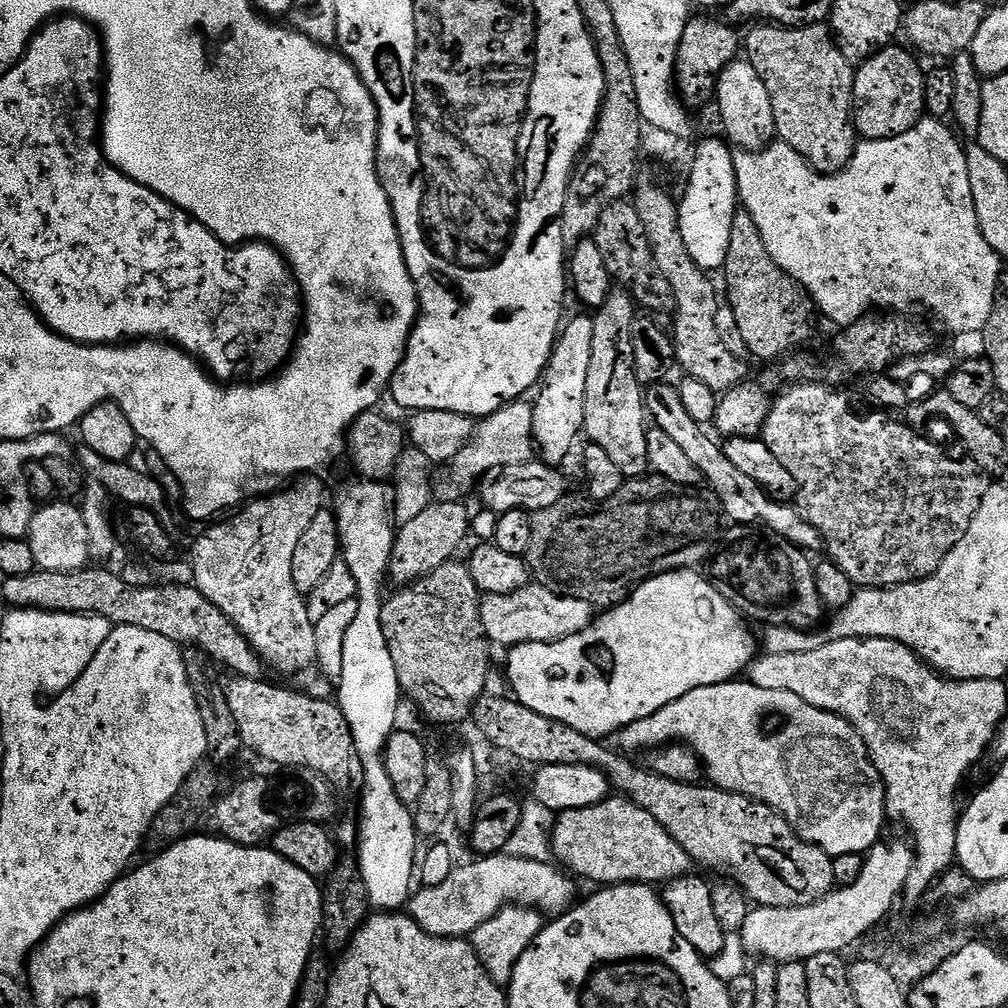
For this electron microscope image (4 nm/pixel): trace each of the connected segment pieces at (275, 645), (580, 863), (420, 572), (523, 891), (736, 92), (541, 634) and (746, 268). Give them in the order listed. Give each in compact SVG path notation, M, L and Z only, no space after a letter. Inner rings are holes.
M316 474L301 475L277 491L245 503L232 514L237 516L208 526L213 528L206 529L192 548L196 589L210 598L210 602L214 602L214 606L218 606L218 610L222 610L222 614L238 626L238 630L242 630L250 646L269 669L277 668L280 672L304 672L316 664L316 625L307 614L305 597L294 586L292 563L302 530L306 530L306 526L310 526L310 522L314 522L316 515L325 507L324 484L320 478Z
M619 794L609 795L601 804L559 813L550 829L550 843L555 859L573 877L581 881L593 880L596 886L664 886L680 876L689 875L694 868L694 861L686 850L658 826L654 817L627 796Z
M435 501L418 515L418 518L399 525L396 533L396 543L392 545L392 557L388 563L389 581L393 580L396 586L407 586L415 580L421 580L426 574L430 574L444 564L449 563L453 556L463 544L465 538L469 537L471 531L471 511L468 512L466 504L461 501Z
M501 854L472 858L469 864L463 864L452 869L450 878L446 878L442 886L421 887L411 897L410 915L426 934L468 938L478 926L490 922L494 914L509 906L535 908L555 918L564 915L578 900L577 881L552 862Z
M737 58L730 66L726 66L726 70L722 70L714 104L715 107L720 107L720 120L724 123L725 132L723 135L737 149L745 152L763 152L777 139L774 106L770 106L770 94L766 91L758 70L754 70L748 59Z
M529 583L527 588L514 590L514 594L494 594L484 596L480 601L482 626L493 645L508 644L553 644L567 636L578 634L591 626L594 609L591 604L578 598L566 598L538 583Z
M743 210L736 213L733 230L730 235L729 253L726 255L725 264L722 269L724 280L728 283L728 296L726 292L727 307L732 309L738 328L742 330L742 338L746 342L749 353L760 360L776 360L791 357L799 353L800 348L812 336L812 312L814 305L807 292L801 288L800 283L790 278L770 258L766 250L766 242L762 242L762 234L758 226L754 226L754 218Z

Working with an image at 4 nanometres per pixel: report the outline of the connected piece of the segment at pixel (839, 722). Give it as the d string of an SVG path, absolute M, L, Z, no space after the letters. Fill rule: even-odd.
M737 678L729 680L727 684L711 684L710 686L702 686L698 690L690 690L686 694L682 694L682 698L662 706L662 710L658 710L638 722L620 729L619 732L615 733L614 740L617 740L621 744L619 747L628 754L636 754L632 752L640 752L643 748L651 750L677 742L687 744L700 757L703 767L706 769L706 776L712 779L709 781L715 787L727 792L737 792L743 796L750 797L751 800L761 800L763 804L770 806L778 814L785 816L790 822L792 829L803 840L818 846L822 850L826 850L828 856L835 858L842 854L867 854L871 852L874 845L881 843L882 840L880 831L884 828L884 820L886 821L888 793L884 787L884 779L880 776L878 769L876 769L872 761L872 755L868 752L868 746L864 739L861 738L858 729L849 720L830 714L826 710L818 710L818 706L810 706L810 702L806 702L806 698L798 698L798 694L790 694L790 690L762 690L762 686L754 686L752 683L745 681L743 684L742 681L743 679ZM772 715L781 716L784 719L784 725L773 736L768 732L764 732L764 716Z

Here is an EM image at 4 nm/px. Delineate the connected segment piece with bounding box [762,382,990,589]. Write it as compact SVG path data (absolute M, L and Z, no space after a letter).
M797 383L795 386L789 387L792 388L789 392L775 397L772 413L769 414L768 421L764 423L762 439L766 446L770 446L774 458L778 458L778 462L782 462L782 466L786 466L786 470L790 470L790 474L796 480L799 503L802 502L808 507L806 519L820 531L823 547L825 549L828 547L827 559L839 566L842 574L846 574L846 578L850 578L857 589L896 588L899 584L913 584L930 578L940 569L942 562L954 550L954 546L958 546L958 542L962 542L962 538L966 538L985 496L990 491L989 477L975 466L969 467L967 463L959 464L954 457L947 456L938 445L931 444L926 437L920 436L924 434L917 429L909 427L900 420L899 422L891 420L888 417L891 415L875 410L876 412L870 413L868 417L859 416L858 413L852 412L847 398L842 393L835 392L834 389L827 388L824 384L808 383Z

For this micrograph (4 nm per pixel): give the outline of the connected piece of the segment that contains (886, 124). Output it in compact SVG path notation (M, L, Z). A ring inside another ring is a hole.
M891 44L870 59L863 61L855 71L855 86L852 88L853 124L857 135L864 140L889 140L912 129L925 115L925 71L919 62L906 50Z

